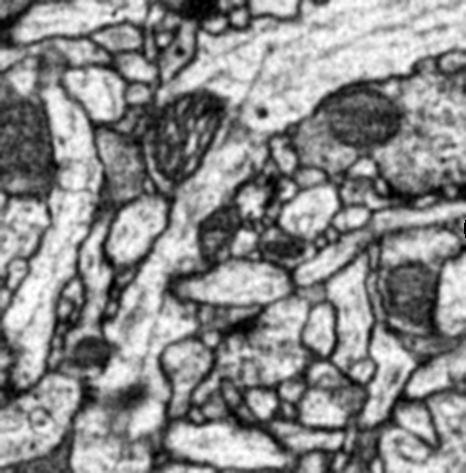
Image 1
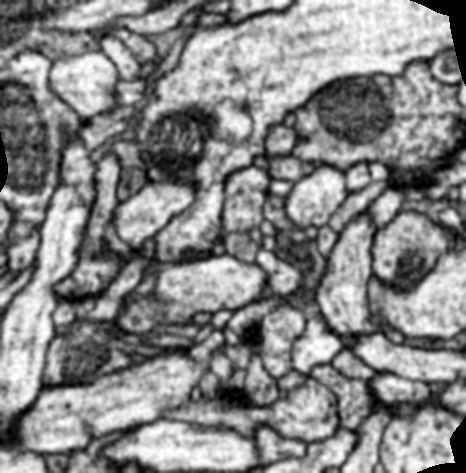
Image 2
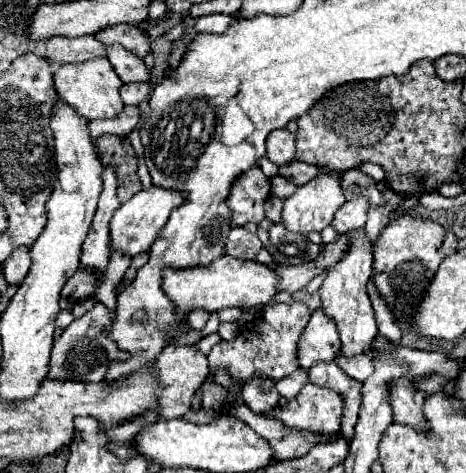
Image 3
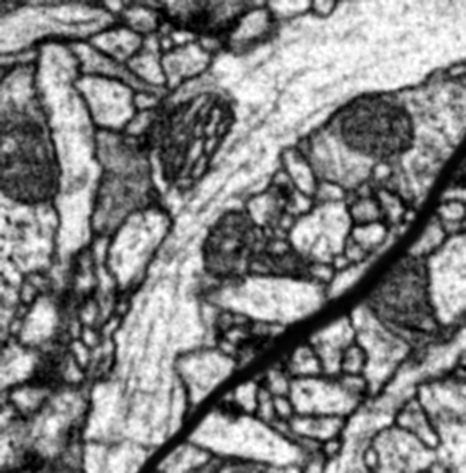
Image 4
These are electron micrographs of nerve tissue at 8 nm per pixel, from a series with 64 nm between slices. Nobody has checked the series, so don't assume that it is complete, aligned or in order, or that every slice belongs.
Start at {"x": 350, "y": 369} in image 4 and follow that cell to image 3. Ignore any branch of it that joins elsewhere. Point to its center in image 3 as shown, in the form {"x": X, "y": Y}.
{"x": 358, "y": 367}

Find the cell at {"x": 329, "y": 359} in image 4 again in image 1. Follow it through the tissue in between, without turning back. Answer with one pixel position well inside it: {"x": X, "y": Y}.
{"x": 346, "y": 291}

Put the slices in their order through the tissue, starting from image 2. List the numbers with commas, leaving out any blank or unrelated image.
2, 3, 1, 4

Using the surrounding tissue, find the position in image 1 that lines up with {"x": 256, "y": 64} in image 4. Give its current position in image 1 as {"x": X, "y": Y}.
{"x": 248, "y": 56}

